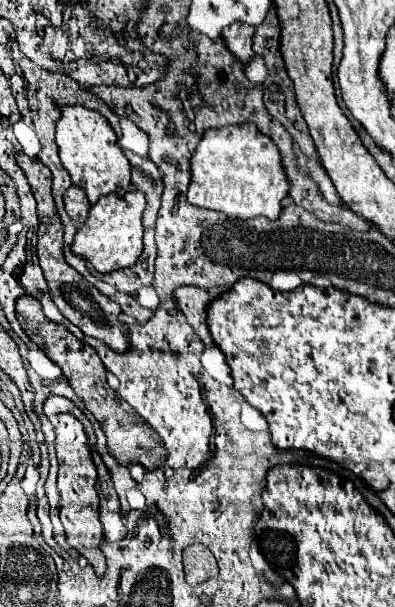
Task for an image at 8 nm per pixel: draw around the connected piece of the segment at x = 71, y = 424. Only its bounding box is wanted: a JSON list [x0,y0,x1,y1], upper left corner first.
[55,413,105,575]

